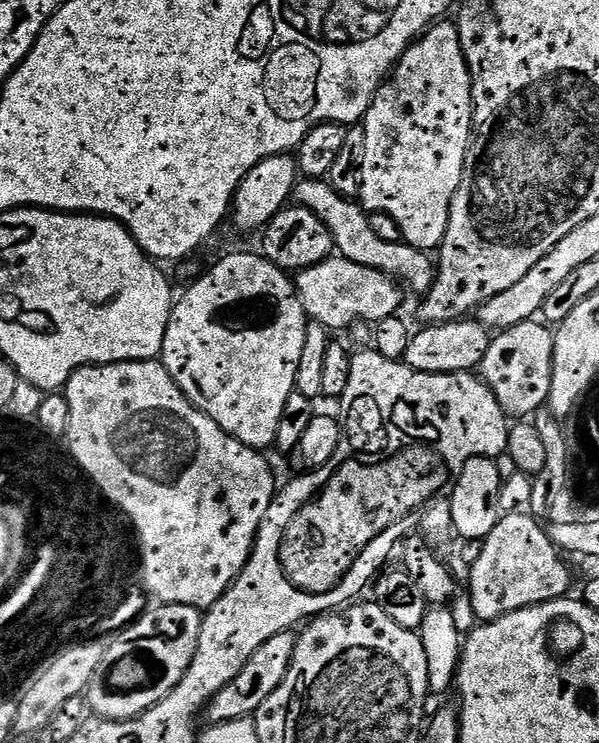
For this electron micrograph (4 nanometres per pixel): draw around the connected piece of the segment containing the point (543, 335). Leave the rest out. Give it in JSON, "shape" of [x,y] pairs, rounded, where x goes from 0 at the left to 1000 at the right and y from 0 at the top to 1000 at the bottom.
{"shape":[[[900,429],[880,431],[826,448],[816,456],[798,505],[831,536],[841,559],[850,563],[888,563],[913,545],[918,509],[925,503],[928,454],[923,443]]]}

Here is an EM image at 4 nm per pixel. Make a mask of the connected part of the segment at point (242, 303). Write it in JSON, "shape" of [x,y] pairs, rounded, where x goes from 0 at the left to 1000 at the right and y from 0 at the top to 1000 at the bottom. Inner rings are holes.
{"shape":[[[387,339],[374,345],[336,377],[327,377],[307,393],[307,400],[295,402],[287,410],[287,427],[277,439],[270,489],[290,509],[290,514],[307,526],[309,536],[321,542],[332,555],[341,555],[377,584],[384,584],[397,595],[429,606],[447,606],[459,599],[464,584],[464,568],[471,568],[471,550],[477,546],[477,536],[494,526],[494,505],[497,487],[504,487],[504,466],[511,462],[511,444],[518,432],[508,420],[501,405],[501,394],[494,390],[489,373],[472,361],[457,358],[439,343],[421,339]]]}

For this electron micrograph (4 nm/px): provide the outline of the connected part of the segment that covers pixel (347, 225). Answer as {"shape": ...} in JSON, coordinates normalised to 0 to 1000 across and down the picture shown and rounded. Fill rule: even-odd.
{"shape":[[[503,241],[494,249],[491,269],[503,280],[514,280],[539,301],[554,311],[554,326],[559,338],[584,353],[618,358],[659,374],[669,384],[689,388],[699,396],[713,396],[728,374],[728,361],[713,338],[689,334],[673,326],[659,328],[654,323],[639,323],[621,308],[616,287],[593,268],[569,264],[554,253],[546,241]]]}

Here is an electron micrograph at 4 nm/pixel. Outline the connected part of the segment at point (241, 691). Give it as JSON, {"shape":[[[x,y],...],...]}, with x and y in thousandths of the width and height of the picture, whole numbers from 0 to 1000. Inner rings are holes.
{"shape":[[[492,849],[472,851],[457,853],[457,859],[451,859],[451,864],[431,869],[431,875],[424,875],[424,886],[417,886],[417,891],[411,891],[411,896],[404,896],[397,913],[391,913],[371,929],[364,929],[364,934],[357,934],[357,939],[347,946],[346,973],[349,976],[376,974],[386,969],[412,969],[426,965],[437,945],[444,945],[444,939],[451,939],[451,934],[457,934],[471,923],[494,879],[496,860]]]}

